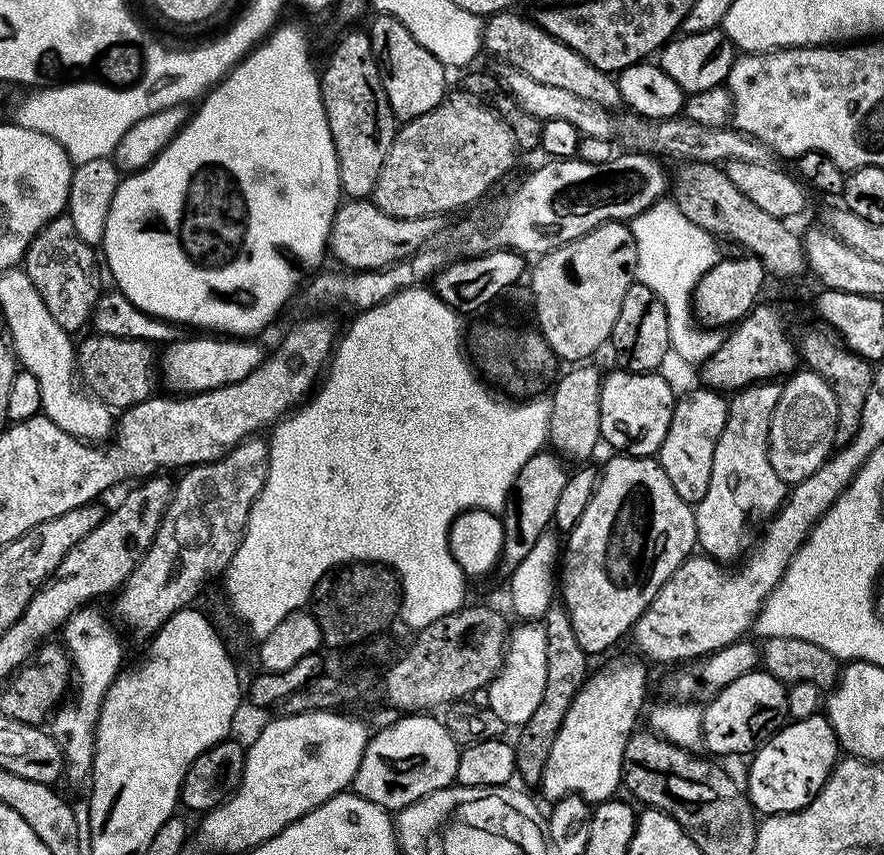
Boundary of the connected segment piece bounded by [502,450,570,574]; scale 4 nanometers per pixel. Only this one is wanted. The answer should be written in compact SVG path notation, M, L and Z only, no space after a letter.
M541 450L529 458L526 466L522 466L522 470L518 470L518 478L512 483L510 499L502 509L504 521L502 568L505 568L505 573L512 573L518 562L522 562L526 554L530 554L534 542L538 542L540 535L549 531L554 518L554 506L558 506L558 497L562 495L570 475L570 468L567 466L569 467L555 451Z

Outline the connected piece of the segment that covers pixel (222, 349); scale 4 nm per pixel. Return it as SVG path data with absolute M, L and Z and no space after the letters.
M196 334L193 340L181 338L172 343L163 345L158 352L158 372L164 375L164 384L172 394L195 394L218 390L222 386L230 386L234 382L242 382L246 374L250 374L264 361L265 349L260 349L252 338L217 338L212 334Z

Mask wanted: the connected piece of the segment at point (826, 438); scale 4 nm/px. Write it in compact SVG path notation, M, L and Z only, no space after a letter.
M793 371L783 381L778 406L774 406L772 428L768 432L770 466L774 466L778 478L782 478L788 486L798 485L810 478L810 474L828 461L836 444L838 402L834 398L834 390L830 390L828 383L817 372L800 371Z

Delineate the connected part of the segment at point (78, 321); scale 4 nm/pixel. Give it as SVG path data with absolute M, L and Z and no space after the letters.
M67 214L54 217L37 236L28 241L28 251L24 253L22 271L34 282L34 290L42 294L46 310L70 334L76 334L83 324L87 325L102 295L100 276L96 273L96 256L93 245L82 242L74 231L74 222Z

